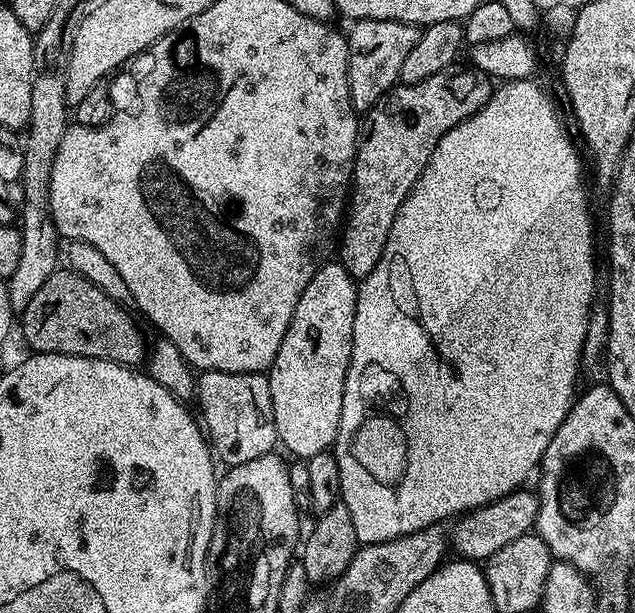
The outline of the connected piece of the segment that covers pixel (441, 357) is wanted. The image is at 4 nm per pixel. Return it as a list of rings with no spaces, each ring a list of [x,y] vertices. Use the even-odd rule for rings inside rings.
[[[529,77],[501,82],[493,90],[486,105],[482,105],[480,111],[475,111],[466,121],[454,125],[454,129],[450,129],[444,134],[442,141],[438,141],[426,169],[422,169],[418,181],[412,187],[412,192],[408,194],[406,201],[402,201],[402,205],[394,217],[394,225],[390,225],[390,233],[386,237],[386,245],[382,249],[382,257],[378,261],[378,265],[374,265],[374,269],[367,277],[359,280],[356,293],[356,312],[354,313],[354,333],[352,334],[352,356],[346,373],[340,428],[334,444],[334,454],[340,474],[338,495],[342,500],[342,505],[346,509],[350,509],[350,521],[354,521],[357,544],[390,543],[393,539],[403,539],[406,535],[415,535],[417,531],[437,526],[441,522],[439,519],[448,519],[451,515],[463,516],[475,508],[485,507],[487,503],[494,503],[503,495],[509,495],[511,491],[517,490],[523,484],[520,482],[527,477],[531,470],[533,472],[540,460],[544,458],[554,433],[558,433],[558,429],[568,416],[568,411],[573,407],[574,396],[577,394],[576,374],[579,373],[580,367],[582,368],[586,325],[594,302],[592,294],[596,291],[596,263],[592,260],[592,221],[588,217],[588,201],[584,197],[584,181],[580,173],[580,161],[576,155],[576,147],[572,144],[572,139],[568,136],[568,131],[564,128],[559,113],[556,112],[555,101],[534,80],[535,78]]]

